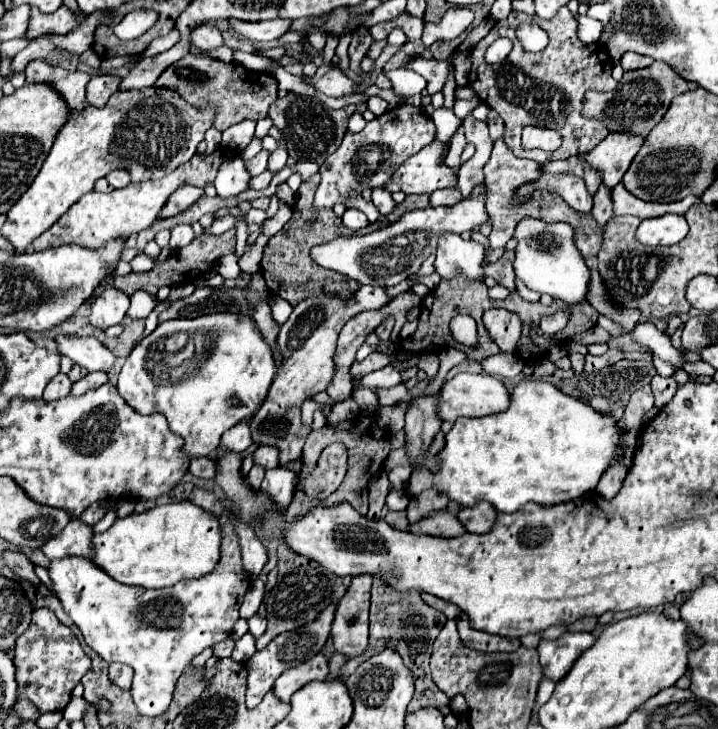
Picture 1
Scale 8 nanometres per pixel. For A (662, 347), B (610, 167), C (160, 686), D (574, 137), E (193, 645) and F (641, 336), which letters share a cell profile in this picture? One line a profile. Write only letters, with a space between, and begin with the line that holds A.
A F
B
C E
D

